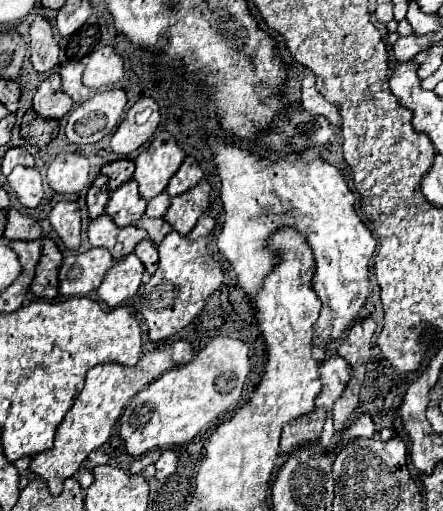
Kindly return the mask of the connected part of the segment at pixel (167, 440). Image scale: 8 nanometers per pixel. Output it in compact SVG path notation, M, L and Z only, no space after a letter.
M230 337L212 339L190 363L166 371L128 403L120 417L120 437L126 451L140 457L154 447L168 449L194 439L196 431L202 431L208 423L240 401L248 373L250 363L244 341Z

